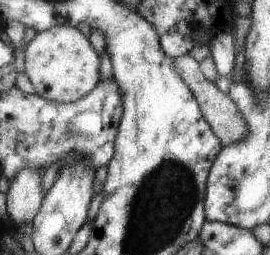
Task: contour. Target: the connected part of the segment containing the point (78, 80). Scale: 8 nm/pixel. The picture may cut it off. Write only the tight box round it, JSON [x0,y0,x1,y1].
[24,25,99,103]

